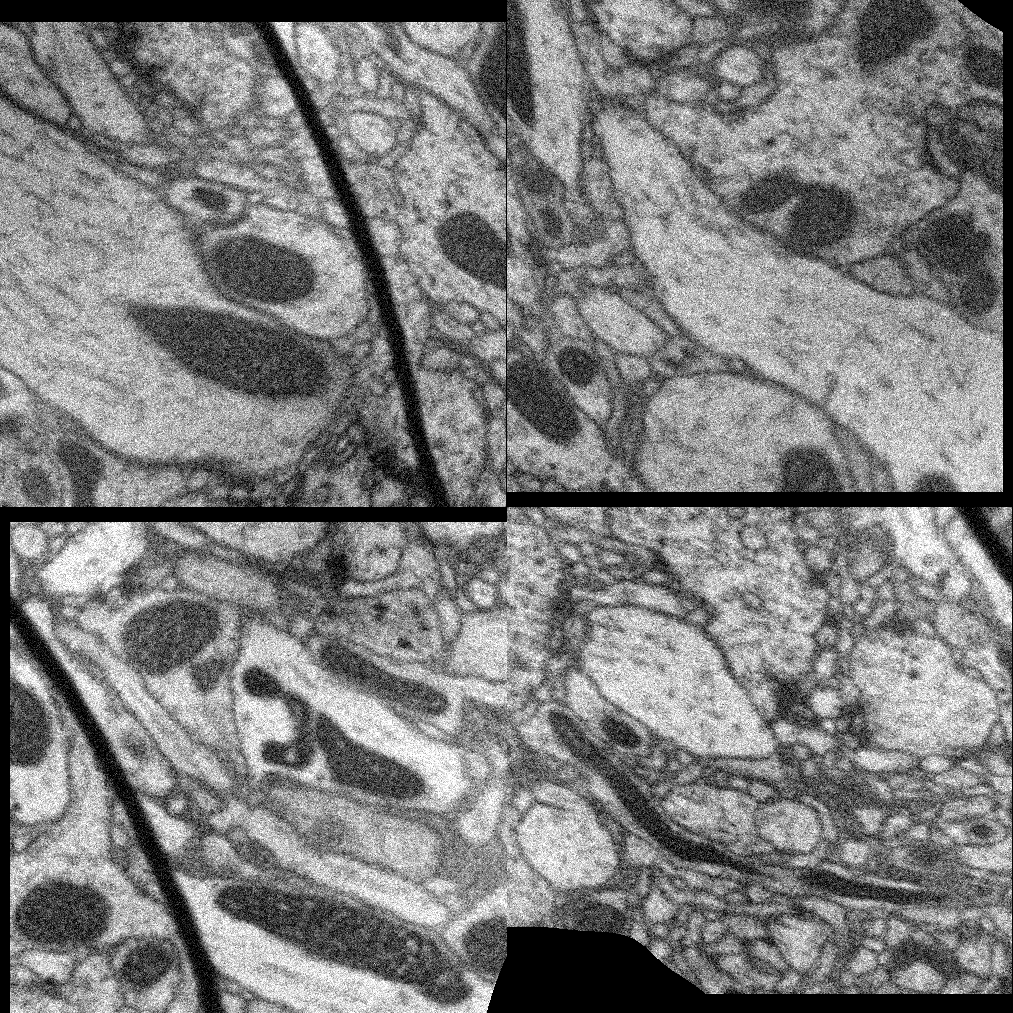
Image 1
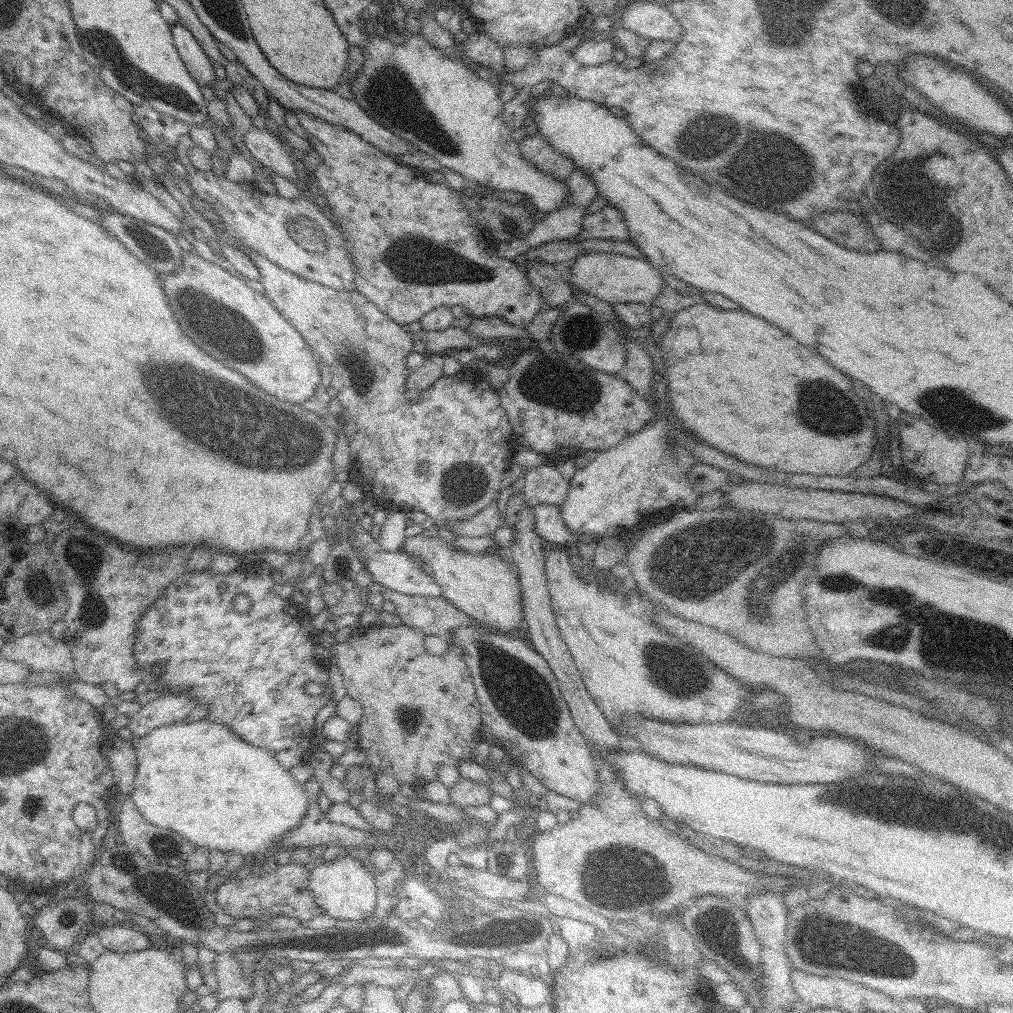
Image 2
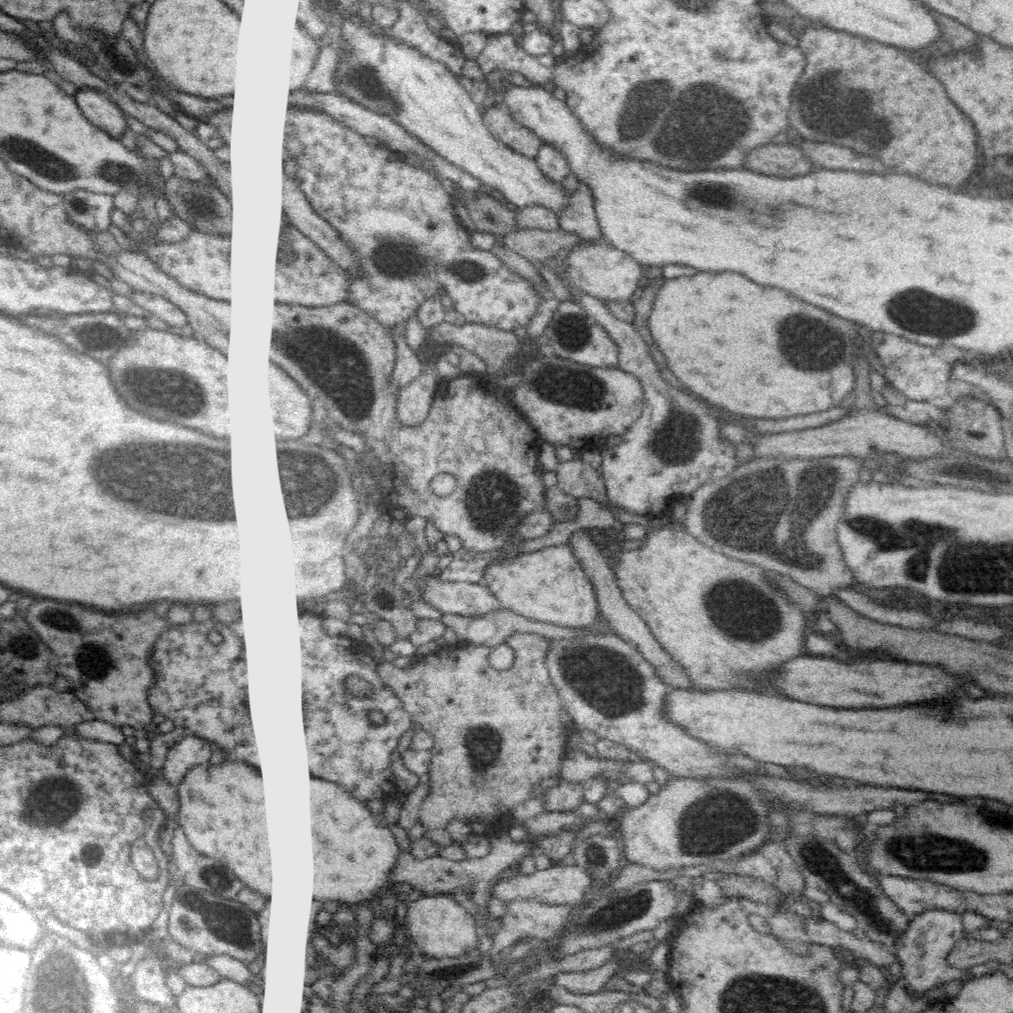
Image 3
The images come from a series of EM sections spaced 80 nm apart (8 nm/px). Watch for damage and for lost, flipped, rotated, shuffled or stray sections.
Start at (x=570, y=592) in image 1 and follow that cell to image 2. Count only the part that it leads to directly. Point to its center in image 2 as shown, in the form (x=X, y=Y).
(x=167, y=709)

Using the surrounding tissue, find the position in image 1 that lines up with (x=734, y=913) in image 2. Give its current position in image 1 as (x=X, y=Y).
(x=162, y=962)

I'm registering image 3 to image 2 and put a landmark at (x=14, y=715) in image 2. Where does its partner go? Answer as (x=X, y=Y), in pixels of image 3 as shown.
(x=45, y=766)

